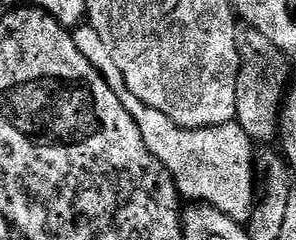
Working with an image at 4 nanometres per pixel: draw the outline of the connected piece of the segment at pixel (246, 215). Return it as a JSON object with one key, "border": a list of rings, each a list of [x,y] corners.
{"border":[[[80,25],[72,31],[74,45],[78,45],[78,53],[98,69],[98,73],[114,89],[118,101],[126,105],[126,113],[134,117],[138,129],[142,133],[142,141],[150,149],[176,182],[176,188],[185,200],[196,205],[207,205],[218,209],[235,223],[247,224],[255,209],[257,197],[257,171],[254,166],[254,143],[236,121],[223,123],[220,127],[199,127],[190,130],[180,127],[166,113],[158,113],[158,109],[150,109],[146,101],[138,101],[130,89],[126,89],[126,77],[122,77],[122,69],[110,57],[102,37],[90,25]]]}

